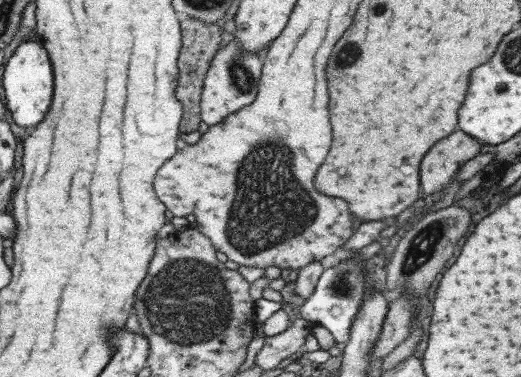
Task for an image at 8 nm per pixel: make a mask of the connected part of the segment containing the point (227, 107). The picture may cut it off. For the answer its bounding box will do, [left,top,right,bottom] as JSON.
[201,39,263,126]

